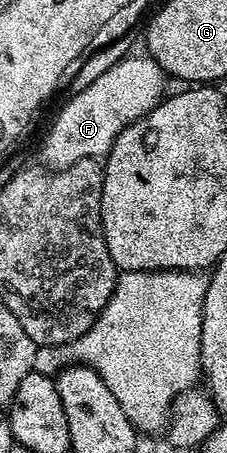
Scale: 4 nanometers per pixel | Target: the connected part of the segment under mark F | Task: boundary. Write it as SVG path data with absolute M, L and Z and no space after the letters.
M129 54L110 66L101 77L81 92L72 92L44 136L40 156L49 169L69 168L78 160L107 157L118 134L160 103L166 76L159 64L147 55Z

